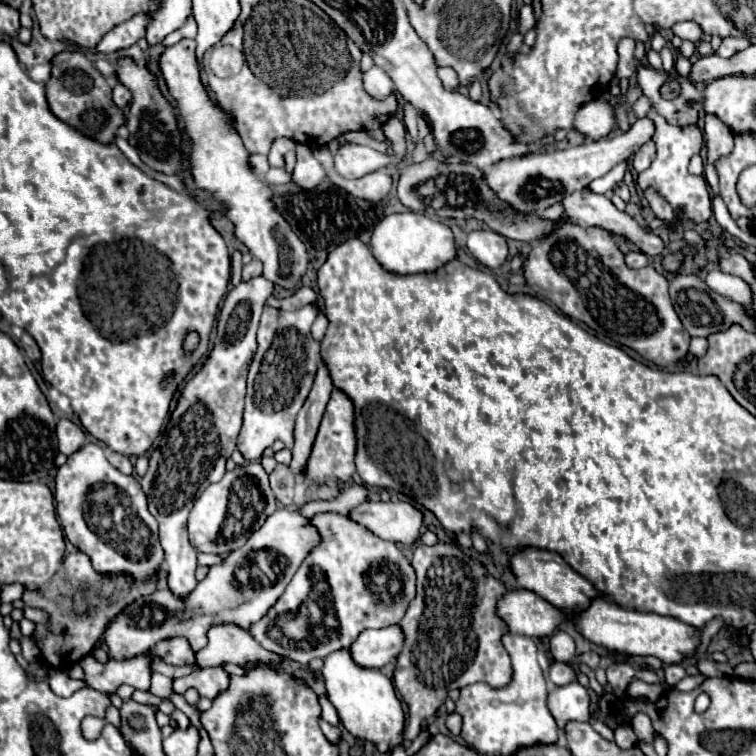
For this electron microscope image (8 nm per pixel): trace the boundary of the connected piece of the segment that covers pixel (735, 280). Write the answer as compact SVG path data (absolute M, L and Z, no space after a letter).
M712 269L706 275L706 283L712 291L724 295L730 301L744 303L744 305L752 303L752 289L748 289L748 283L736 275L722 273L720 269Z

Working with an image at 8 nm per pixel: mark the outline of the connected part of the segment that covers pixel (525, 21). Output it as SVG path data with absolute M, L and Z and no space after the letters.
M524 5L520 9L520 33L526 33L528 29L532 29L536 25L536 19L534 19L534 11L530 5Z

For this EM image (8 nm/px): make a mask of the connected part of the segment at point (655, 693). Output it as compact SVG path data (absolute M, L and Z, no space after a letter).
M634 679L626 689L626 695L636 697L636 699L644 699L644 701L656 701L662 693L664 693L664 683L662 681L650 685L650 683L644 683L640 679Z

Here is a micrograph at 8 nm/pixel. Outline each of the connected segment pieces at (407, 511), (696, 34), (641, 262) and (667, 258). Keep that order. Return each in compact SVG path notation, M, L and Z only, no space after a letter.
M364 501L348 515L358 525L364 525L370 533L384 541L410 545L418 539L422 527L422 513L410 503L382 503Z
M682 21L682 23L672 25L672 33L678 35L680 39L688 39L692 43L698 43L702 37L702 29L692 21Z
M630 251L628 255L626 255L626 265L630 267L630 269L642 269L642 267L646 267L648 265L648 259L646 259L646 255L644 253L640 253L640 251Z
M668 253L668 255L664 255L664 269L668 273L676 273L678 267L680 267L680 263L682 263L682 255L680 253Z

